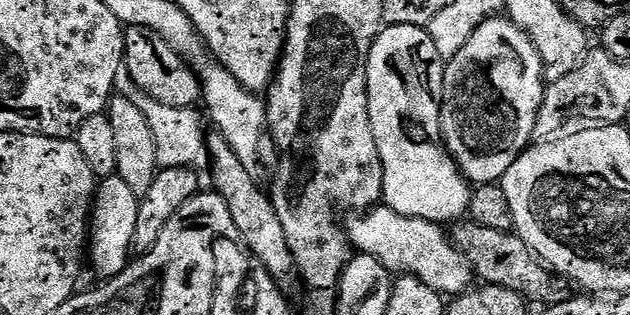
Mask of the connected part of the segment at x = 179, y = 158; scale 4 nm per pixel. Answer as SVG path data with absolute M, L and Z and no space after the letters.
M126 70L117 74L115 92L129 98L133 102L133 106L137 106L137 110L141 110L141 114L145 114L145 118L149 122L149 130L153 130L153 142L157 142L157 162L160 169L194 168L203 170L208 167L207 132L205 127L203 128L203 120L198 116L195 108L174 108L149 98L149 94L145 94L145 90L141 90L137 86L137 82L133 82L133 78Z

